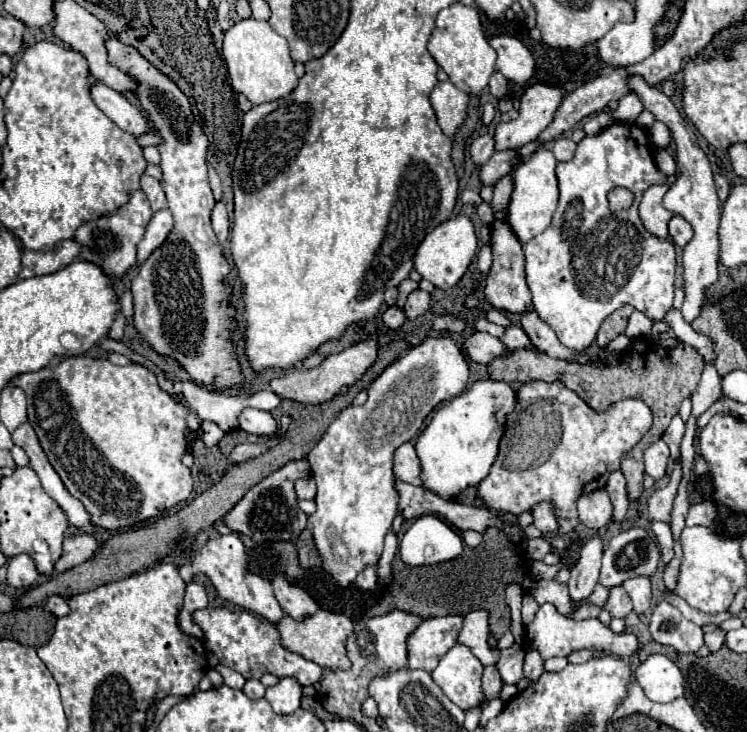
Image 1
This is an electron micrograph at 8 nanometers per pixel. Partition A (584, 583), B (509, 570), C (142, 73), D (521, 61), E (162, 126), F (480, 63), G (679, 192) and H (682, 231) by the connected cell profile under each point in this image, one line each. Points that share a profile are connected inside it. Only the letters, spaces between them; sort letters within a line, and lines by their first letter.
A
B
C E
D
F
G
H

